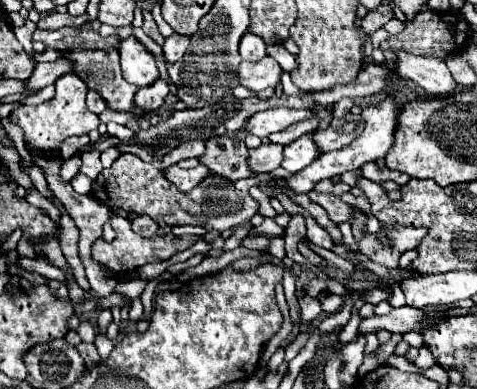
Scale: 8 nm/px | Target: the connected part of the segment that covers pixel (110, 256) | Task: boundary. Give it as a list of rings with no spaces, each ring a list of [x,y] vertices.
[[[113,215],[111,219],[111,225],[117,233],[115,241],[111,243],[105,243],[103,239],[95,241],[93,245],[93,259],[99,261],[101,265],[105,265],[109,271],[113,273],[125,273],[125,271],[133,271],[133,269],[139,269],[147,263],[157,263],[157,261],[165,261],[169,259],[171,255],[175,255],[177,251],[185,251],[189,249],[193,243],[199,241],[199,237],[193,237],[193,235],[187,235],[187,237],[173,237],[173,235],[165,235],[165,237],[151,237],[151,239],[143,239],[139,237],[137,233],[131,231],[131,221],[125,219],[125,217],[119,217],[119,215]]]

